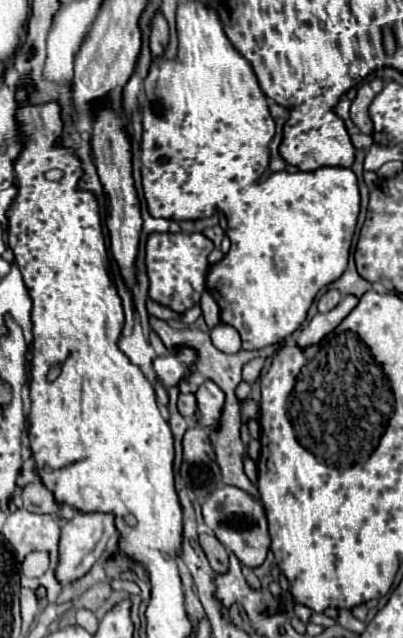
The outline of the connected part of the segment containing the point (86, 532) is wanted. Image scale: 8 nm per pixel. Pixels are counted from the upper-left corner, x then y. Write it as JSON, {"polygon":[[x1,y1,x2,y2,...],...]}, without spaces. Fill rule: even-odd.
{"polygon":[[75,511,73,519,63,523,61,537,59,537,59,563,55,567,55,579,59,579,61,585,73,583,81,579,103,555,105,545,109,537,115,535,113,517,105,513,79,513]]}

